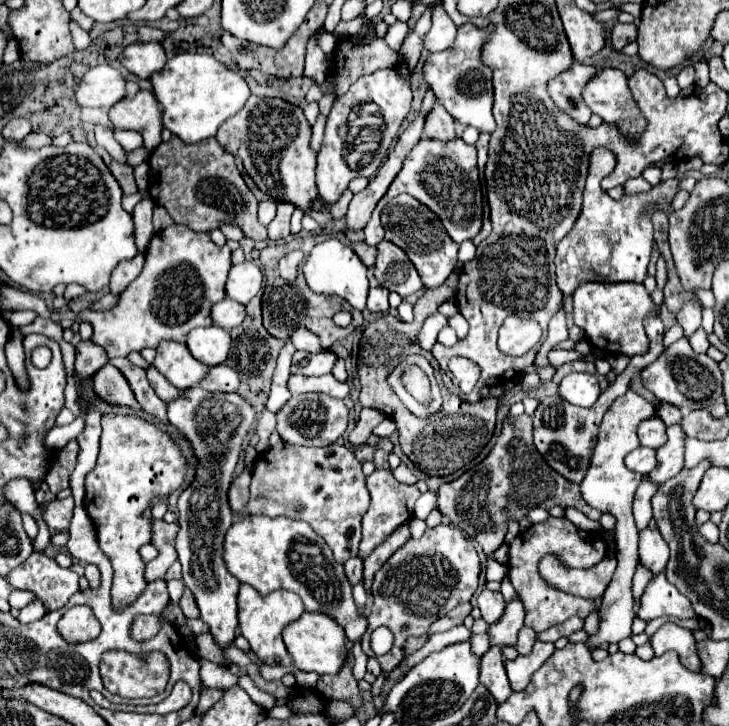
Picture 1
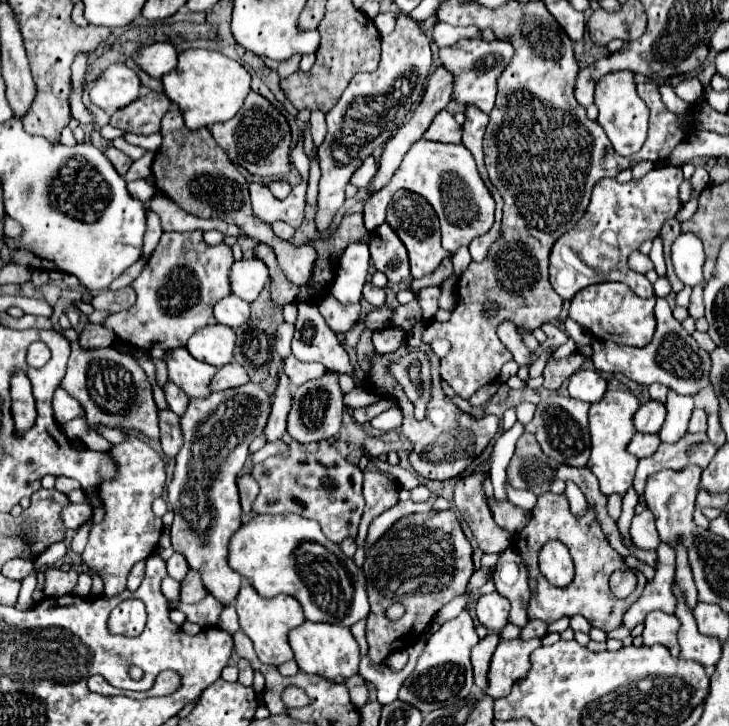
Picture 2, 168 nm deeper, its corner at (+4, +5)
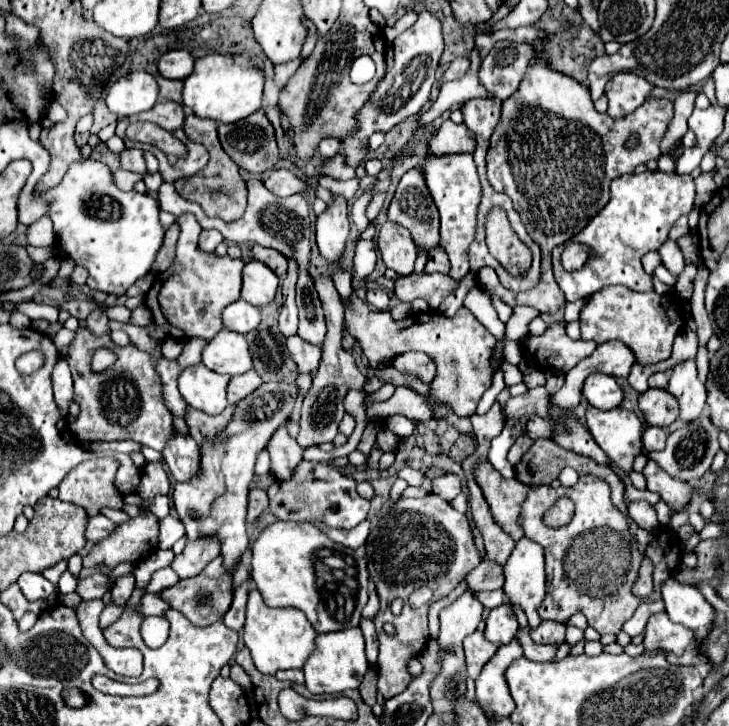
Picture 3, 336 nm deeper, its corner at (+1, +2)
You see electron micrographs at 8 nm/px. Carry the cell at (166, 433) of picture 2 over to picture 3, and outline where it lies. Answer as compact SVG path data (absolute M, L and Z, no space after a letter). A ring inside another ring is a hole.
M176 434L162 454L178 482L188 482L200 474L200 448L192 436Z

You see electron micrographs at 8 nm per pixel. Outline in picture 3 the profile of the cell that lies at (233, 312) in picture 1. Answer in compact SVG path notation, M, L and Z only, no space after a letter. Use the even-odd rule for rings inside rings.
M236 300L224 310L222 322L224 322L224 328L228 328L232 332L248 334L250 330L254 330L260 324L260 310L252 304L248 304L246 300Z

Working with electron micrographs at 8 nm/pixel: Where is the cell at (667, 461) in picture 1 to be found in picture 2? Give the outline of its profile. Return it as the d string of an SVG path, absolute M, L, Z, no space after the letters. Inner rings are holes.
M669 391L667 395L667 419L659 431L661 443L677 443L687 433L687 423L693 411L693 397L677 395L675 391Z

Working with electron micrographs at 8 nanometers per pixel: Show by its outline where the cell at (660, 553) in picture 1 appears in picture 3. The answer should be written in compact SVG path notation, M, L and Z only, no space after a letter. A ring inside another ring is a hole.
M634 500L628 504L628 514L630 518L644 530L654 532L658 528L658 520L656 520L656 510L652 504L648 504L646 500Z

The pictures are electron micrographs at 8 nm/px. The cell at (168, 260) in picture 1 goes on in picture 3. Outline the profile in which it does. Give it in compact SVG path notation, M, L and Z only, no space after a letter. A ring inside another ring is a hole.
M182 214L176 218L180 226L180 238L176 246L176 260L172 268L158 278L158 282L146 294L146 306L152 312L154 324L162 328L170 338L204 338L212 340L222 326L222 310L240 298L242 288L242 268L244 262L240 258L218 258L200 250L198 236L200 224L194 214Z

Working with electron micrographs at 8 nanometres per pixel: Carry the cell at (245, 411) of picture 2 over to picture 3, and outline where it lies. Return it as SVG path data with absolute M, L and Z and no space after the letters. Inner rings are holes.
M268 382L262 384L256 392L246 396L234 418L228 422L222 438L216 444L202 446L202 472L190 482L178 482L174 488L174 506L180 516L180 522L186 526L186 536L218 536L222 542L224 566L232 572L242 554L248 548L246 536L246 506L250 482L254 478L256 458L266 450L274 432L284 426L300 402L300 390L296 384L286 382Z

